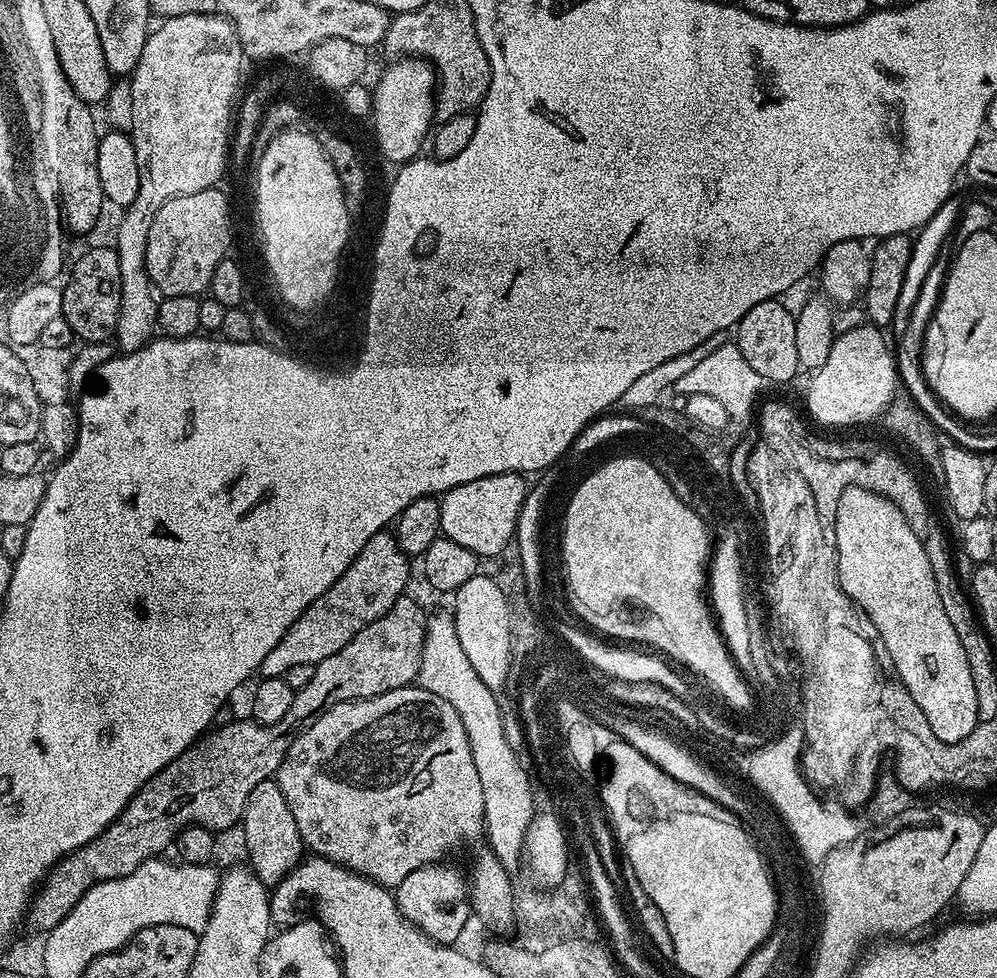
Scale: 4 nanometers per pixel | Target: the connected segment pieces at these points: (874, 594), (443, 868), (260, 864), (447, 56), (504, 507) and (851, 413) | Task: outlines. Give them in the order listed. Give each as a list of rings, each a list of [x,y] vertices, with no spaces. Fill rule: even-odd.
[[[861,486],[847,491],[839,519],[838,557],[841,571],[847,574],[845,581],[856,586],[856,592],[864,592],[864,600],[858,605],[859,611],[867,616],[873,629],[876,627],[876,632],[896,667],[895,675],[899,683],[903,684],[911,703],[913,700],[920,707],[919,715],[929,722],[934,734],[943,742],[961,742],[981,721],[970,662],[966,658],[966,650],[962,650],[962,642],[958,642],[958,630],[954,630],[954,622],[946,618],[942,598],[938,598],[934,570],[924,558],[922,542],[918,534],[910,530],[902,510],[898,510],[893,500],[872,491],[871,487]]]
[[[447,863],[427,864],[414,874],[406,874],[402,882],[394,889],[398,910],[409,922],[420,924],[442,924],[448,934],[450,942],[461,939],[468,919],[473,919],[474,913],[470,903],[470,880],[456,868],[447,868]]]
[[[275,779],[263,780],[254,786],[250,794],[250,802],[246,802],[246,810],[242,821],[244,828],[244,844],[248,847],[250,867],[256,877],[266,886],[275,886],[297,868],[306,856],[306,845],[300,836],[298,826],[294,822],[294,814],[290,814],[290,806],[282,794],[279,783]]]
[[[393,15],[386,30],[383,51],[388,51],[392,58],[419,58],[432,65],[438,77],[434,93],[435,119],[443,122],[458,114],[475,113],[486,98],[486,90],[490,90],[490,62],[486,58],[486,50],[482,50],[482,42],[442,40],[440,32],[424,32],[424,26],[396,26],[398,22],[399,18]]]
[[[503,472],[462,486],[454,486],[439,497],[440,530],[443,536],[466,546],[475,556],[499,557],[506,550],[506,544],[514,539],[519,511],[522,510],[529,485],[524,484],[525,477],[518,472]]]
[[[863,322],[856,328],[848,329],[845,332],[839,333],[839,335],[833,339],[832,345],[830,346],[830,354],[826,358],[826,362],[822,362],[822,366],[811,373],[812,381],[808,384],[808,412],[818,423],[825,424],[828,428],[848,428],[851,424],[868,424],[871,420],[874,420],[874,422],[879,421],[884,415],[888,405],[898,392],[898,373],[896,370],[893,349],[890,347],[890,344],[887,344],[887,342],[884,341],[884,336],[880,332],[883,331],[881,331],[879,327],[873,326],[868,322]]]

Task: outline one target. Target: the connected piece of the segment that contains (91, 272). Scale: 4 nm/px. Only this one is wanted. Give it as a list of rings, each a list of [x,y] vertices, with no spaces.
[[[108,246],[108,248],[92,248],[89,252],[84,253],[76,262],[76,265],[72,268],[72,273],[67,273],[66,279],[68,278],[68,285],[63,285],[62,288],[62,310],[60,314],[66,318],[66,322],[70,322],[70,330],[72,331],[73,337],[77,341],[83,342],[84,344],[103,344],[111,341],[116,335],[116,327],[118,326],[118,314],[119,306],[122,301],[122,287],[121,287],[121,275],[119,273],[119,258],[116,253],[115,247]]]

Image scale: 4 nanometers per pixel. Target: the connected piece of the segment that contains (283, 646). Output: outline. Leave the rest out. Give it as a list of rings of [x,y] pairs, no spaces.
[[[382,530],[374,534],[374,538],[370,538],[352,559],[346,574],[342,574],[342,578],[338,578],[338,582],[334,582],[334,586],[330,586],[322,598],[315,600],[300,615],[298,622],[294,622],[290,630],[282,634],[282,642],[278,642],[278,646],[274,646],[274,650],[262,658],[259,675],[264,678],[283,676],[290,666],[315,665],[330,658],[330,654],[338,654],[338,650],[342,650],[342,646],[346,646],[346,642],[350,642],[358,630],[370,626],[374,618],[382,618],[382,614],[386,614],[386,610],[390,610],[390,606],[405,595],[408,563],[408,553],[402,551],[391,531]]]

